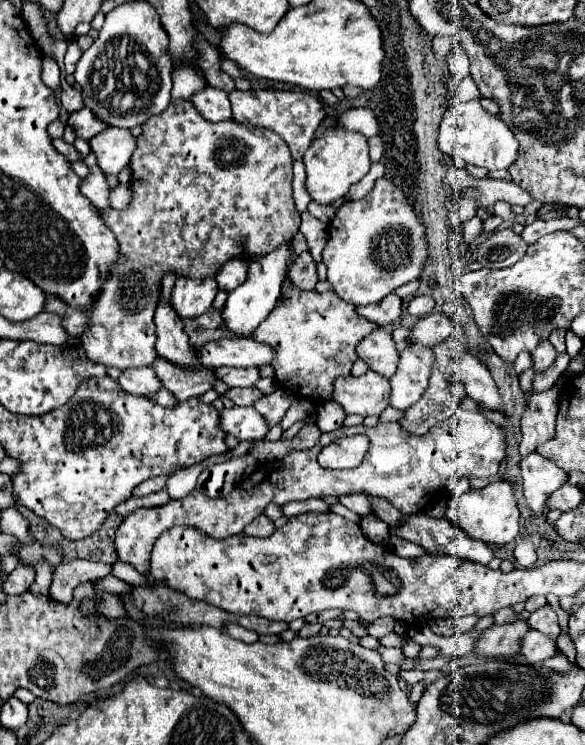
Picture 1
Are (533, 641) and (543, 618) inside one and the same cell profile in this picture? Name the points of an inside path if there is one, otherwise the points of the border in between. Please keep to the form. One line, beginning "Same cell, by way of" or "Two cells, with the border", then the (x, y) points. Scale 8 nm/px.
Two cells, with the border (530, 629), (538, 630), (541, 634), (547, 635), (554, 643), (557, 644)

